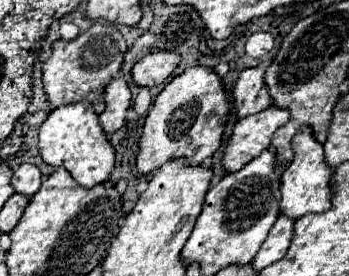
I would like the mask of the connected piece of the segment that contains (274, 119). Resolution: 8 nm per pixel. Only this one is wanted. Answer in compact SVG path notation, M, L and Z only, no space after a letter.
M270 105L268 109L242 117L226 145L222 165L226 171L238 171L252 159L256 159L264 149L270 147L270 139L278 127L288 123L290 111L284 107Z

